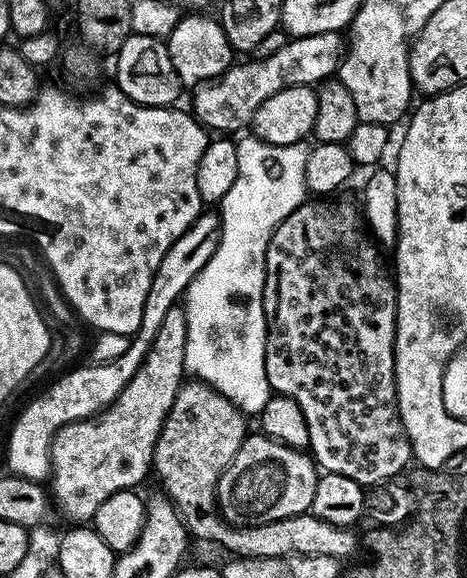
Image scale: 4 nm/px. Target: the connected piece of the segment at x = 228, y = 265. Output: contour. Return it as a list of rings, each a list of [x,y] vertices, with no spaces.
[[[248,134],[245,140],[236,140],[238,150],[238,178],[234,186],[226,190],[220,199],[220,241],[206,266],[190,282],[182,297],[186,314],[186,362],[185,369],[197,381],[204,381],[220,392],[245,414],[259,414],[266,406],[270,395],[264,365],[266,354],[267,322],[264,313],[264,255],[274,230],[298,206],[306,202],[309,195],[306,186],[306,158],[310,148],[307,143],[271,144]]]

